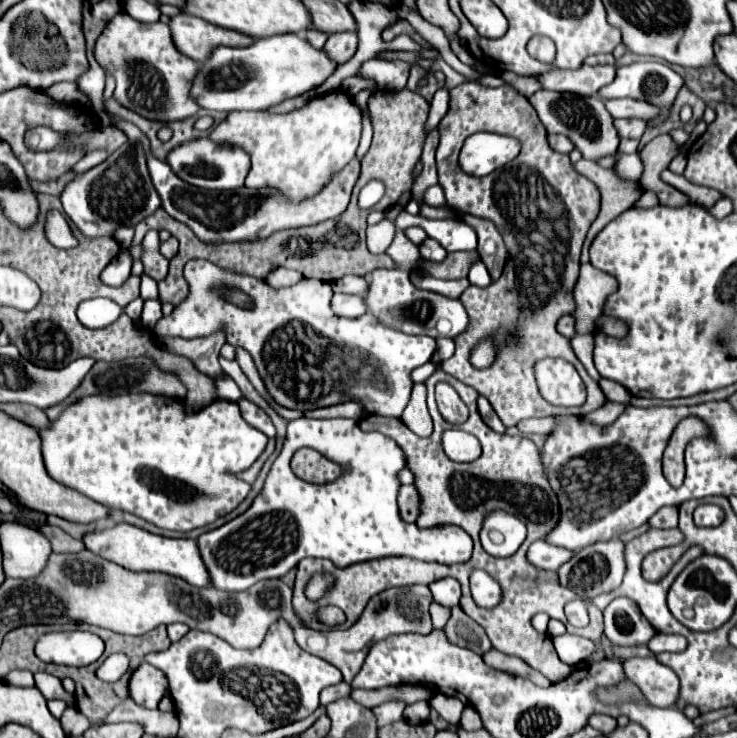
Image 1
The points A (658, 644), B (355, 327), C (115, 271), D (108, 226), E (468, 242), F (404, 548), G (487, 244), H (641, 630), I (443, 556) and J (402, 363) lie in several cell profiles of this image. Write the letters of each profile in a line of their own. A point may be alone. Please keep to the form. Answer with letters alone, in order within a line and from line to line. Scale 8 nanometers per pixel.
A
B J
C
D
E
F I
G
H

